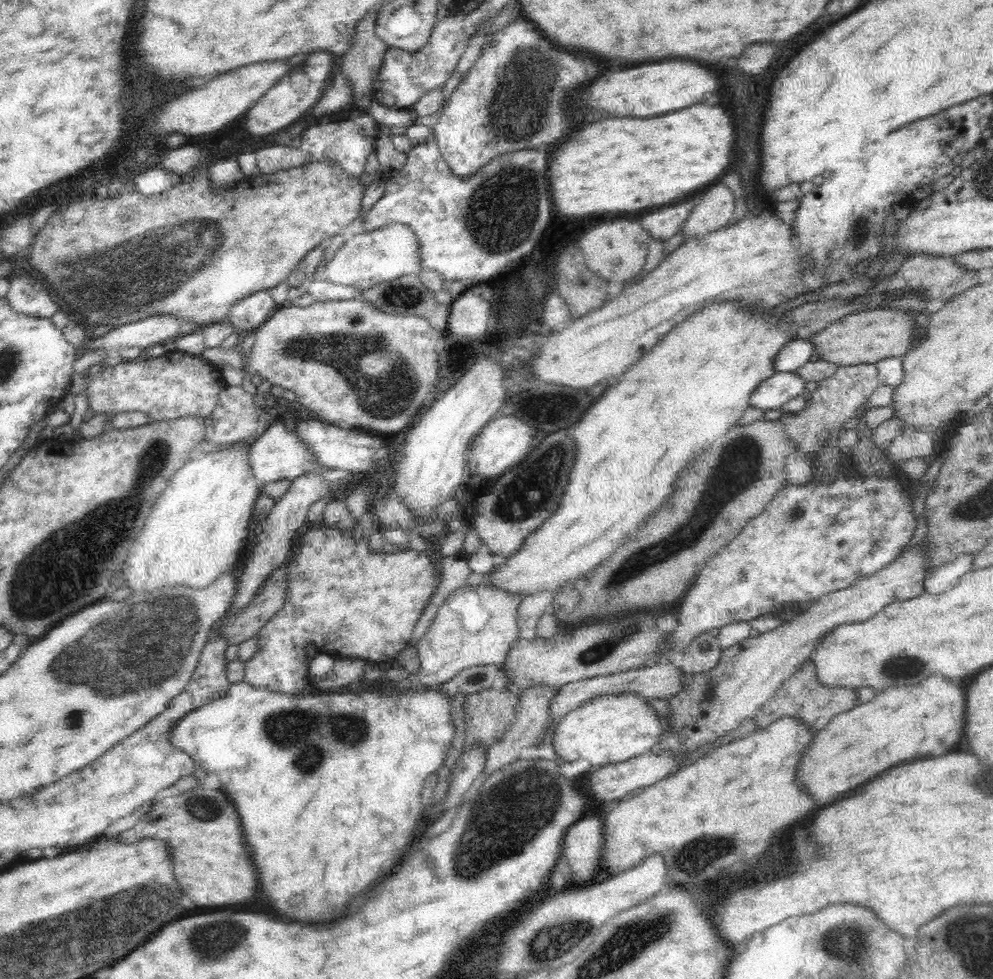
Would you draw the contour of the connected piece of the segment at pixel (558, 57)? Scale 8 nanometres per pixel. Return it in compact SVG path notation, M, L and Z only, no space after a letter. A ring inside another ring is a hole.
M514 19L505 29L498 30L489 47L483 46L478 60L468 68L466 79L456 87L432 127L446 164L458 178L468 178L498 156L526 148L552 148L554 144L560 144L560 140L574 130L566 96L590 84L600 70L600 60L586 58L584 54L560 52L536 28L532 28L528 20Z

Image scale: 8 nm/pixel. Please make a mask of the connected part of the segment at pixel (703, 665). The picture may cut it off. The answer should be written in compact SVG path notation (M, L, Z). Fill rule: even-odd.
M702 633L686 647L680 669L690 674L710 670L718 664L722 651L716 636Z

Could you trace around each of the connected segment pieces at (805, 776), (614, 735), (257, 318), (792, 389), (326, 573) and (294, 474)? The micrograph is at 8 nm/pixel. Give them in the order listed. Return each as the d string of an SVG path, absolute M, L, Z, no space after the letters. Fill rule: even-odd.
M934 674L916 684L900 684L885 688L877 693L873 700L852 707L846 712L840 712L813 736L811 743L806 747L797 764L795 783L802 786L804 792L811 794L816 804L830 804L834 800L850 796L858 786L866 784L868 780L876 778L892 766L922 756L944 756L956 744L960 746L964 740L964 735L960 732L963 732L965 726L967 680L968 678L948 680Z
M636 693L600 696L584 702L582 706L578 706L578 708L565 714L555 726L551 740L551 745L554 747L555 754L557 754L556 761L563 763L574 762L574 760L588 760L591 768L595 770L649 752L658 742L659 736L664 730L658 712L644 700L648 699L640 697Z
M269 290L254 292L230 307L225 320L240 334L256 331L272 316L275 304Z
M775 372L754 389L749 406L764 411L779 409L792 398L806 395L805 384L805 380L795 372Z
M322 524L318 526L309 525L300 532L295 540L295 546L292 552L292 560L287 562L286 577L288 577L288 588L286 588L286 598L281 609L264 624L263 628L255 634L258 639L258 650L255 654L245 662L244 679L246 684L255 687L276 692L281 694L303 695L307 691L306 686L311 683L309 670L307 666L306 646L311 644L319 652L330 653L334 658L359 658L366 662L386 663L395 660L396 656L409 646L409 640L413 635L414 626L418 623L420 615L424 612L430 598L434 595L436 588L436 568L432 566L430 558L424 552L416 552L416 550L408 549L407 551L397 551L395 553L376 553L370 551L370 540L368 537L362 537L356 540L352 532L348 529L342 530L338 528L326 527Z
M284 421L271 423L259 437L253 442L249 450L247 461L256 480L263 485L284 479L294 480L306 473L324 473L330 468L320 466L315 462L315 456L309 448L298 438L294 427L288 427Z

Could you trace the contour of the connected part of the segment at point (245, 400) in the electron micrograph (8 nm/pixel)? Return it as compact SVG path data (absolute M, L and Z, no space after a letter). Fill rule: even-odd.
M219 380L220 390L218 403L214 412L210 414L213 422L212 442L216 446L226 448L226 444L234 444L246 438L252 438L258 430L258 407L256 406L253 395L244 391L242 386L224 385L224 380Z

